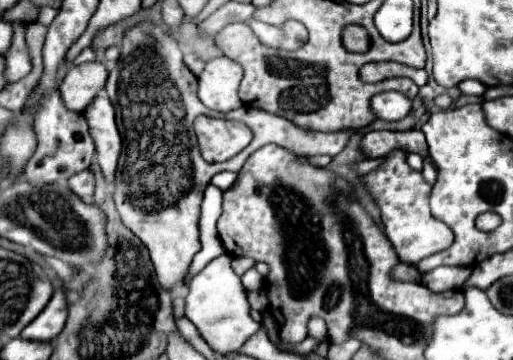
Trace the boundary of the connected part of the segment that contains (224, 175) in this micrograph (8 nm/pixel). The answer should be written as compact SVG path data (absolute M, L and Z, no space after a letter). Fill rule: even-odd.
M220 172L220 174L216 174L212 178L212 184L216 184L222 190L228 190L234 184L234 180L236 180L236 174L232 174L232 172Z

